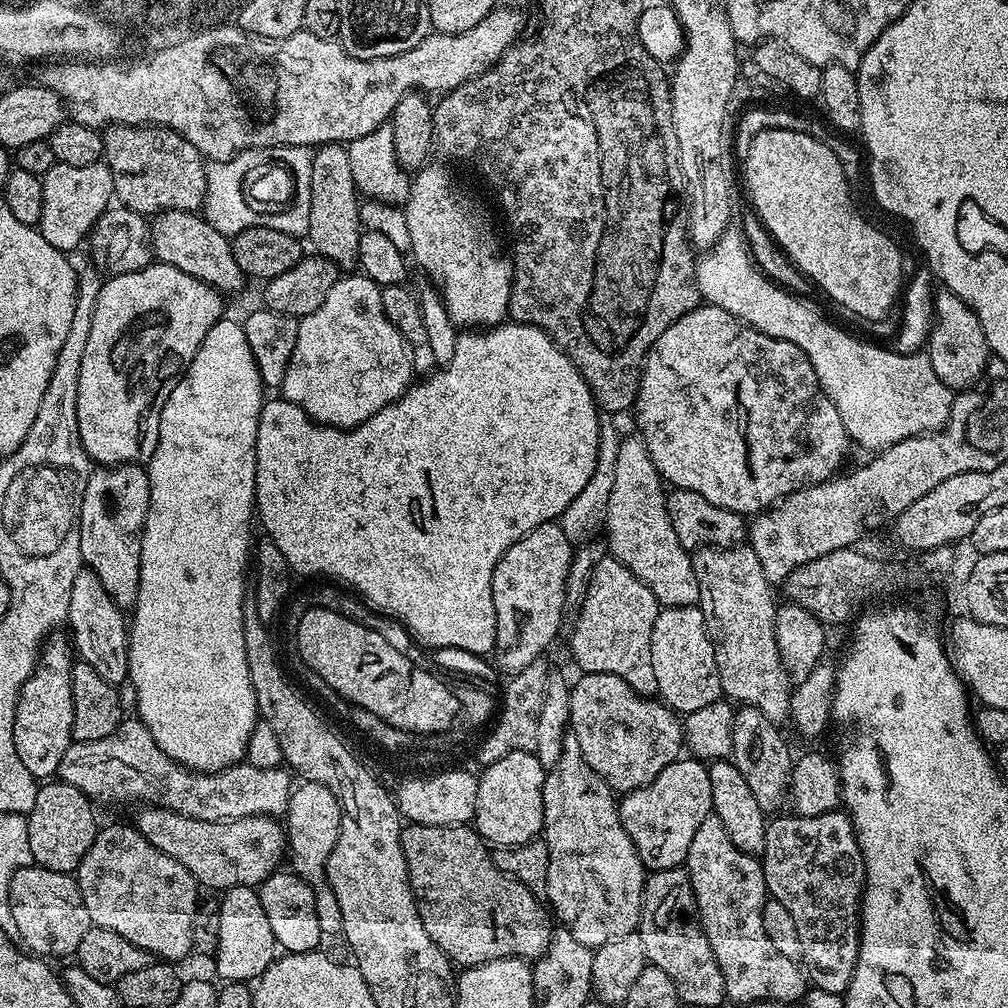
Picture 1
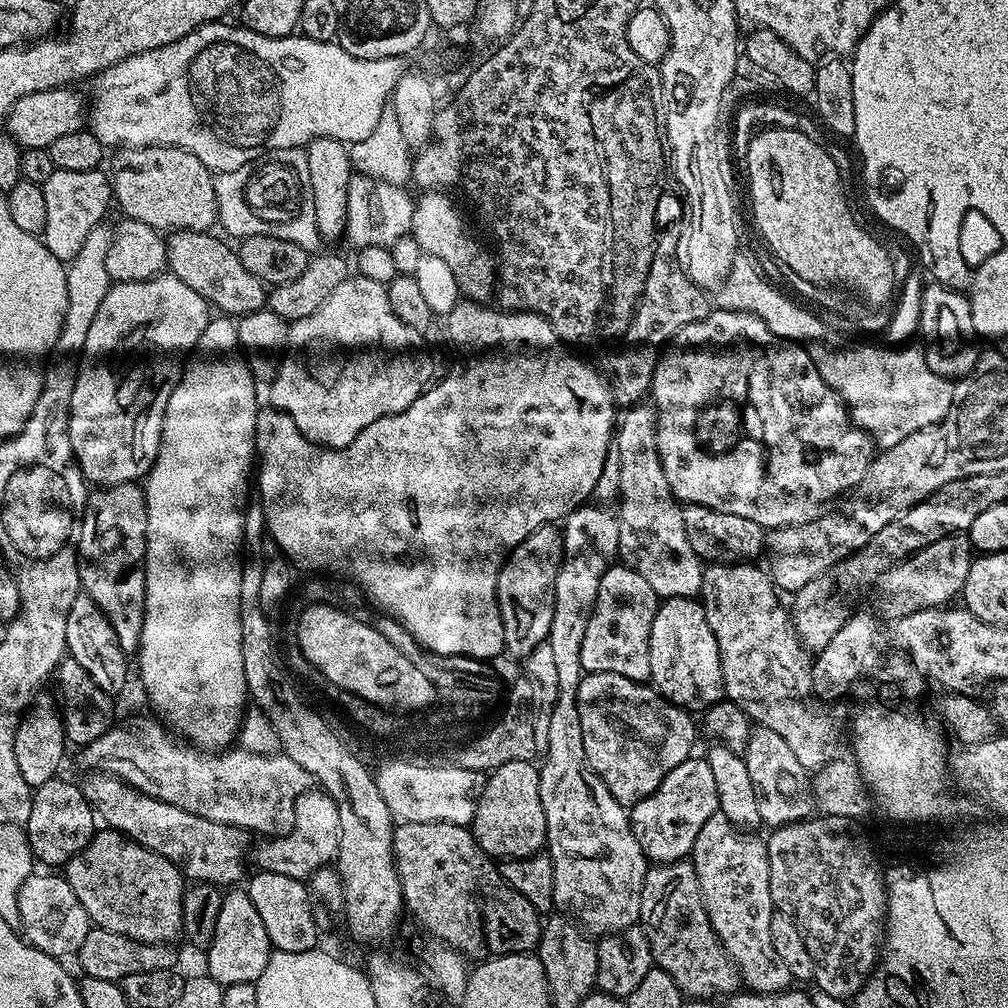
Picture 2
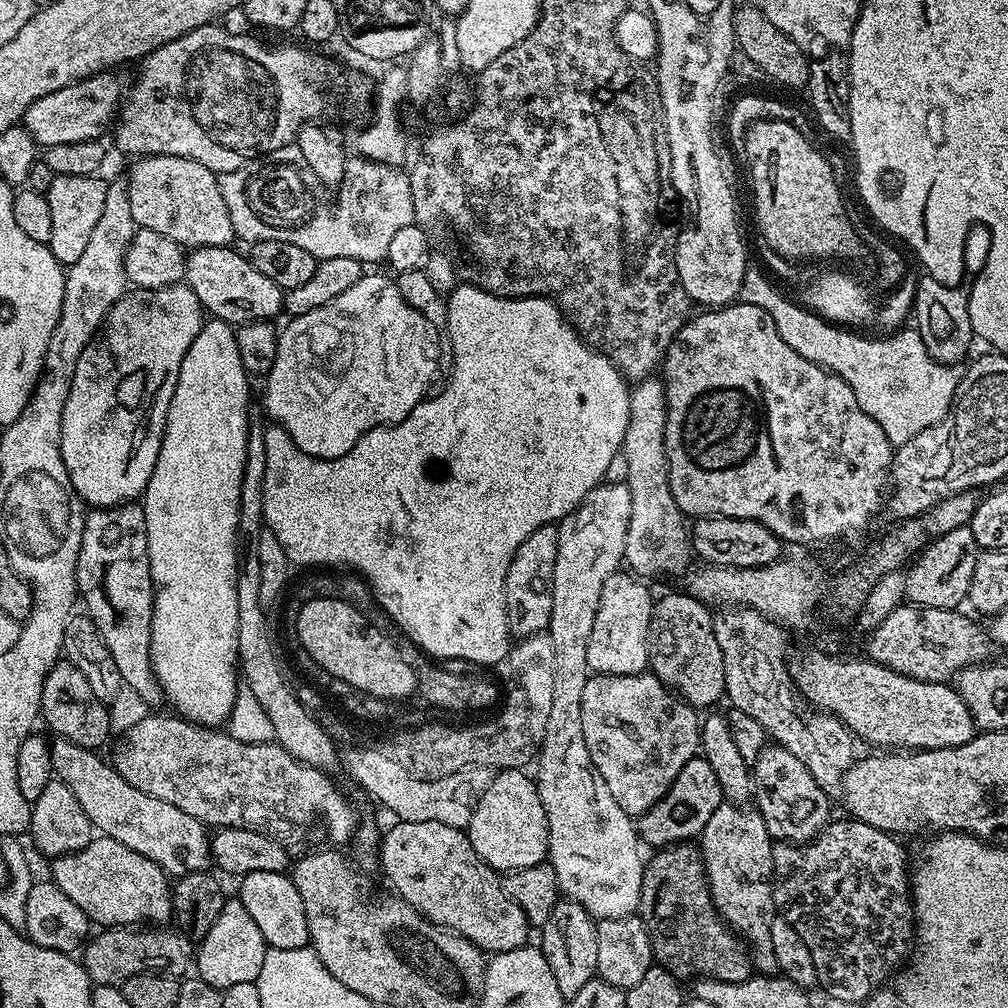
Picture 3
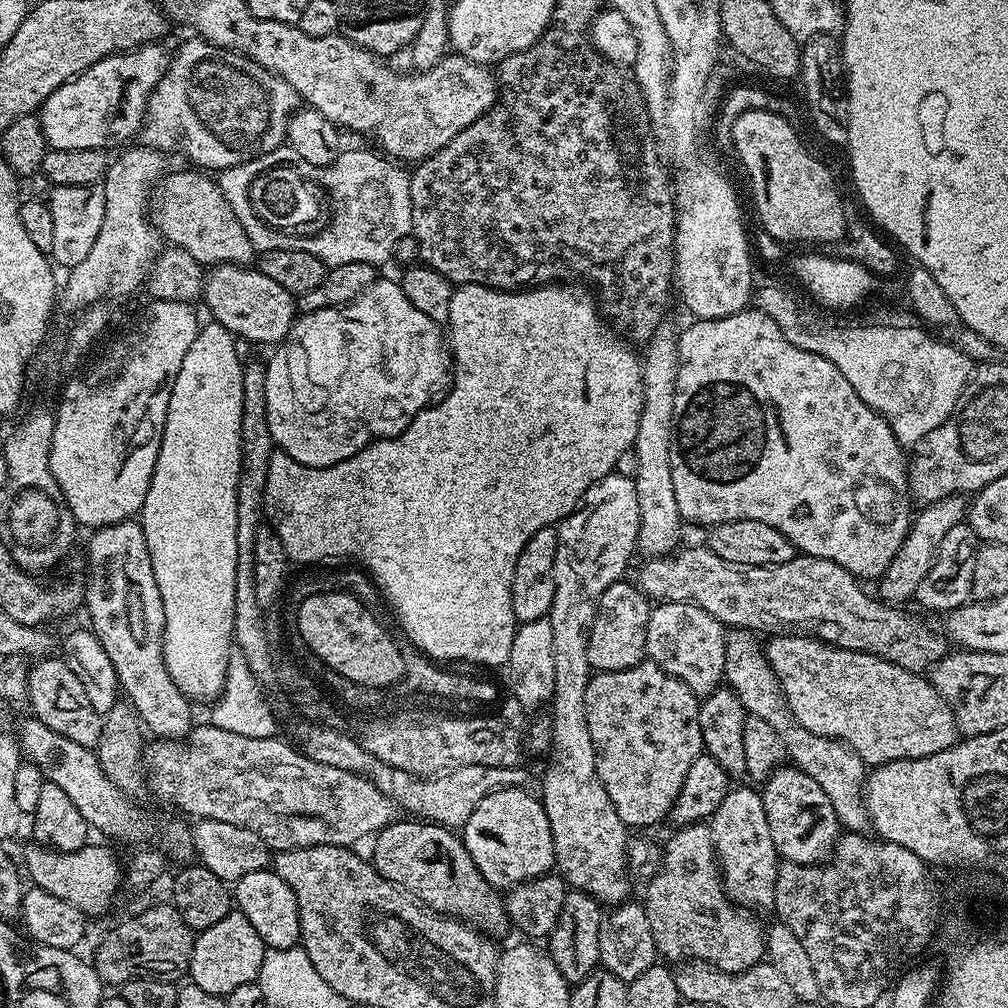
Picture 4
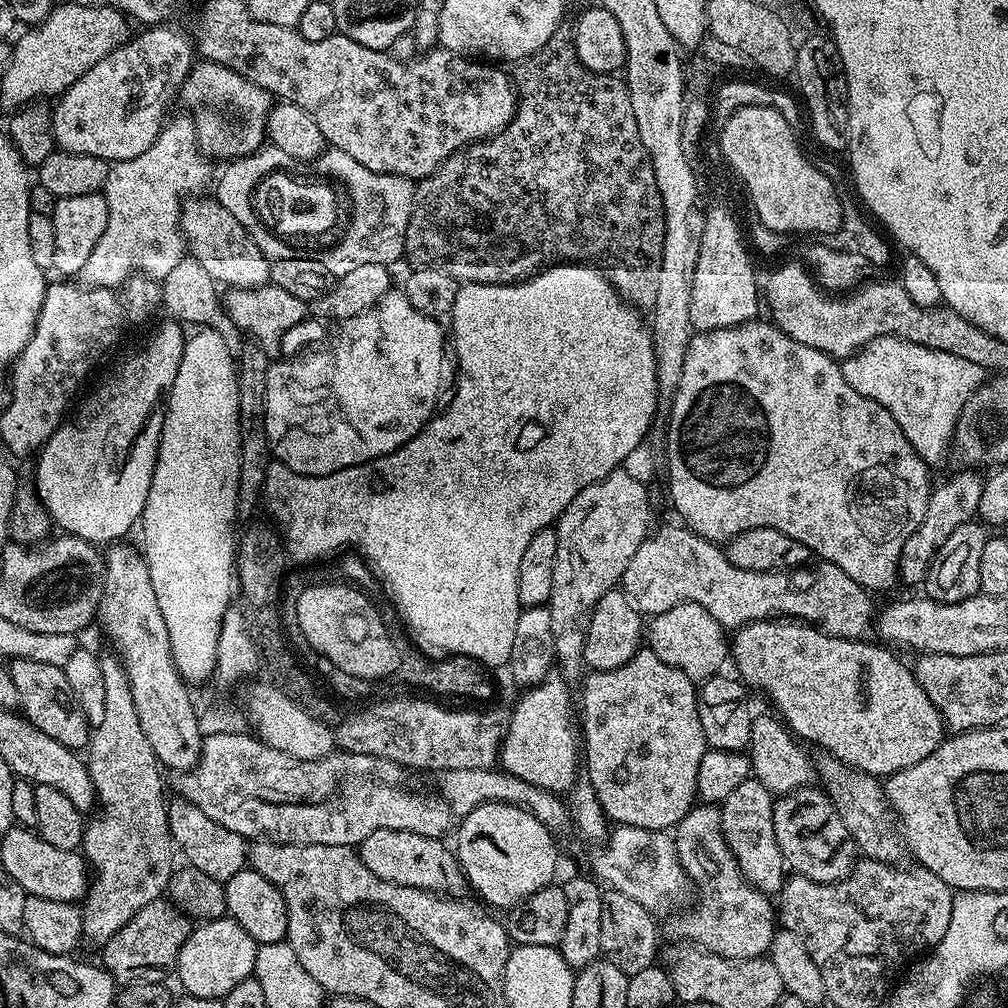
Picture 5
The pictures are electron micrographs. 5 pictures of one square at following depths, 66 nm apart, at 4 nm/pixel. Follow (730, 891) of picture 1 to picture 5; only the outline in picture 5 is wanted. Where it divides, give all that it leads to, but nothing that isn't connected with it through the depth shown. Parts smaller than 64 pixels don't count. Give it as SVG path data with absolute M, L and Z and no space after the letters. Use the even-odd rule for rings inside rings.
M749 778L742 782L742 786L736 787L735 790L730 793L730 798L726 798L724 803L719 805L722 834L734 854L734 858L738 862L741 874L743 874L744 877L748 879L748 882L754 885L759 892L769 894L779 893L786 879L786 865L782 858L782 850L778 850L778 838L774 838L773 803L773 793L768 792L766 786L762 786L762 782L758 782L754 778Z

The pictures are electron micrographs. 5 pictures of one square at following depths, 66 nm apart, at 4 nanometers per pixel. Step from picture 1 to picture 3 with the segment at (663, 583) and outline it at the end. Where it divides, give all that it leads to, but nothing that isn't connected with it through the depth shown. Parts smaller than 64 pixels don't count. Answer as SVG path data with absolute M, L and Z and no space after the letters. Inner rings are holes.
M653 374L645 380L635 381L630 391L630 422L626 426L622 449L629 464L626 483L630 490L630 526L626 530L624 564L640 578L683 577L693 563L691 560L694 560L690 528L678 502L674 502L674 494L668 481L667 413L663 379Z

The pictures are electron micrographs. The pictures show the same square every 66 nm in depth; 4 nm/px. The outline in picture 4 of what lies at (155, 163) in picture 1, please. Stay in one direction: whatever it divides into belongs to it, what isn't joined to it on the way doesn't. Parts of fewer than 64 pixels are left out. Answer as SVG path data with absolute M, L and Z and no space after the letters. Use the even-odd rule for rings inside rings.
M200 170L172 172L161 179L150 200L152 227L171 247L186 250L201 266L253 263L254 249L242 222L230 210L219 183Z

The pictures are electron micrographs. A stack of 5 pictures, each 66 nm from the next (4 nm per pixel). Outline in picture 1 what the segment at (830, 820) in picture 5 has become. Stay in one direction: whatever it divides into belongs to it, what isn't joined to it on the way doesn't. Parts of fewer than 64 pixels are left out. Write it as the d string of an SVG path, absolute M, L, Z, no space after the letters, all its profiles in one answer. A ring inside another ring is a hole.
M740 706L735 709L736 717L734 718L734 746L732 747L731 754L731 762L734 766L738 766L738 771L742 773L742 778L746 778L747 784L750 785L750 791L754 794L754 799L757 800L758 806L762 806L762 810L766 814L775 813L777 810L775 808L785 807L786 804L786 789L788 787L789 780L792 779L792 765L794 763L794 755L792 756L792 752L788 749L788 744L784 741L784 736L779 732L777 721L771 720L770 718L766 718L766 714L762 714L762 710L758 710L757 708L749 708L747 706Z

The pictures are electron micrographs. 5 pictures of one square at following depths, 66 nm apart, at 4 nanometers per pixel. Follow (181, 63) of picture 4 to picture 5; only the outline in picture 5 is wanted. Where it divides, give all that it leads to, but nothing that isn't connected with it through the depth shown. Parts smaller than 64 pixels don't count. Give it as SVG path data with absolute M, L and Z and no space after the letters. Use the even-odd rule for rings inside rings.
M212 60L193 63L190 74L180 87L178 100L189 108L185 109L196 127L196 140L209 158L231 162L260 151L265 143L268 115L274 107L272 93L226 66Z

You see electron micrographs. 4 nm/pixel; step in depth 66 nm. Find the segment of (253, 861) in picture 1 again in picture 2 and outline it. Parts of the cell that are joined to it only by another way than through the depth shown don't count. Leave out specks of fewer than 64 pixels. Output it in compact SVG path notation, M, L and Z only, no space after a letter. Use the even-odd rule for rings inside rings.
M92 770L87 774L89 776L82 780L84 796L92 805L93 812L103 823L104 820L108 823L105 825L111 831L121 832L123 836L146 846L146 850L162 854L170 862L174 862L174 866L179 868L189 881L236 886L239 885L236 883L240 879L245 879L244 859L247 861L250 856L250 836L245 829L210 822L206 818L198 818L198 814L178 810L178 806L170 806L170 802L150 798L116 776L99 770Z

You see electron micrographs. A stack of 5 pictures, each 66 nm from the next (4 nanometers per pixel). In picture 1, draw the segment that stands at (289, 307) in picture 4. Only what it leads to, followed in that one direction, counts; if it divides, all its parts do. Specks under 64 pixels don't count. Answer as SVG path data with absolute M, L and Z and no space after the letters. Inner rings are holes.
M184 210L157 212L151 217L148 239L152 241L152 255L159 263L174 266L182 270L182 274L190 274L190 278L198 278L206 282L221 294L236 292L246 283L244 271L240 269L238 262L234 262L231 239L224 232L214 230L214 226L210 226L210 222L204 219L203 215Z

